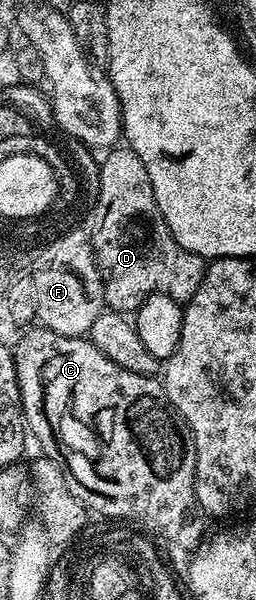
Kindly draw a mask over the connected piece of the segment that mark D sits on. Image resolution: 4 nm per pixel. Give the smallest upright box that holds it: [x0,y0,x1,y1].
[91,147,206,315]

